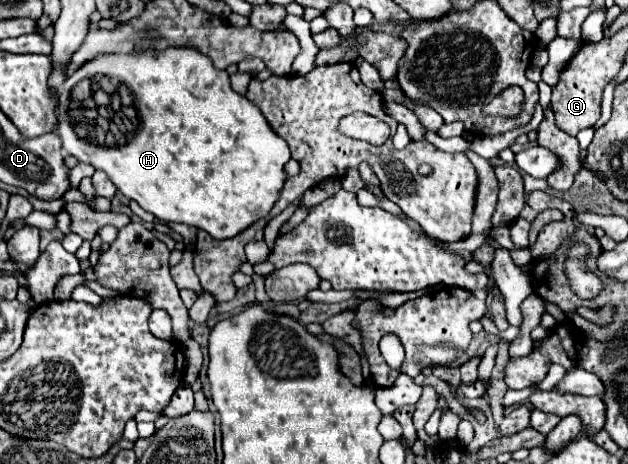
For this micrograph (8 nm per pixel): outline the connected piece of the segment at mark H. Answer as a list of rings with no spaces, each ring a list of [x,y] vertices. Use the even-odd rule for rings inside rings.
[[[167,48],[165,52],[147,50],[139,54],[101,54],[83,64],[59,88],[57,132],[63,150],[79,162],[103,170],[123,196],[135,200],[143,210],[161,222],[183,222],[209,232],[215,240],[241,234],[253,222],[265,218],[287,180],[285,164],[291,154],[287,142],[275,136],[259,108],[229,84],[229,74],[217,70],[209,56],[195,48]],[[81,80],[113,82],[105,102],[71,100],[73,88]]]

